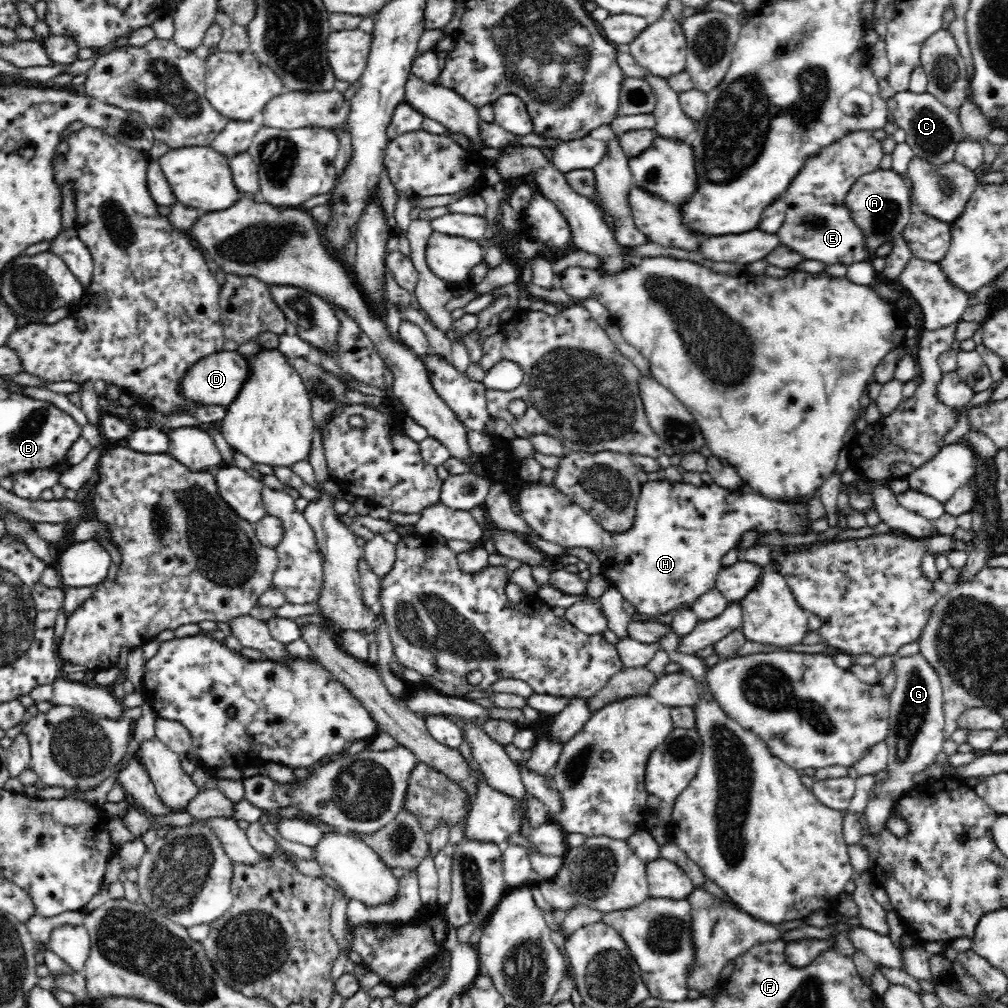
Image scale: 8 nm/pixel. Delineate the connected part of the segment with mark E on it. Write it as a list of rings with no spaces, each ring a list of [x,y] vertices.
[[[856,130],[847,136],[832,142],[831,145],[823,146],[818,154],[807,158],[799,173],[790,181],[782,197],[787,206],[784,223],[775,232],[782,245],[785,245],[794,252],[800,253],[808,260],[822,260],[826,265],[840,263],[846,266],[855,262],[868,260],[870,252],[866,245],[866,233],[862,231],[860,225],[856,225],[856,220],[847,206],[846,194],[860,176],[880,169],[884,153],[884,140],[875,138],[872,130]]]

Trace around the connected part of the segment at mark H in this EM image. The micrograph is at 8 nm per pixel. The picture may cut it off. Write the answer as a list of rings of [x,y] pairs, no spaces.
[[[657,479],[648,481],[639,498],[634,526],[626,532],[608,532],[590,513],[576,504],[569,496],[562,494],[555,486],[541,485],[539,482],[523,482],[519,491],[519,514],[532,528],[552,543],[564,548],[588,548],[609,575],[611,586],[618,588],[638,611],[646,616],[658,616],[670,612],[693,611],[696,600],[716,587],[719,573],[724,569],[722,558],[735,550],[742,536],[750,530],[759,536],[764,534],[789,534],[804,536],[812,531],[810,505],[807,502],[786,503],[768,500],[750,487],[740,491],[729,491],[716,484],[694,484],[684,481]]]

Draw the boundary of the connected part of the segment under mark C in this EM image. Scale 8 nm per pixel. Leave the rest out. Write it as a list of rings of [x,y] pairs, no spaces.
[[[898,90],[887,100],[887,106],[896,125],[906,132],[906,143],[914,151],[915,156],[927,160],[934,168],[952,162],[956,146],[963,138],[958,112],[942,105],[942,102],[928,92],[917,94],[908,90]]]

